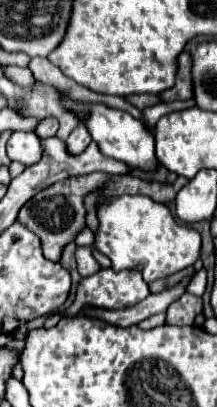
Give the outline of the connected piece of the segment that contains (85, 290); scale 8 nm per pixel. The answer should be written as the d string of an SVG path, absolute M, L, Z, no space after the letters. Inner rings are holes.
M105 268L105 270L99 270L97 274L93 276L87 276L79 282L77 286L77 296L75 301L67 309L59 312L55 312L52 315L48 315L44 324L45 328L51 328L55 326L63 316L74 316L81 310L81 304L93 304L93 306L99 306L99 308L109 308L109 310L121 310L121 308L127 308L127 306L133 306L137 302L141 302L143 298L149 296L149 286L147 282L143 280L141 272L139 270L123 270L123 272L115 272L113 268Z

